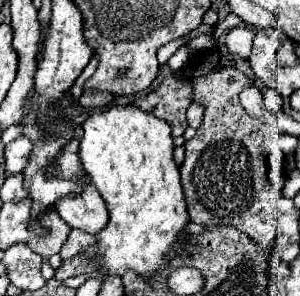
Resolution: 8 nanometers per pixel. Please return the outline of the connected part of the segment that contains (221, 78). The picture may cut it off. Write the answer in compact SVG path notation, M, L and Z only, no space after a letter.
M217 68L193 80L193 100L205 108L203 124L197 128L197 134L185 142L185 160L181 164L181 184L185 192L185 200L189 204L189 216L195 224L205 226L235 226L245 232L251 240L255 240L263 248L271 248L275 240L277 220L281 212L277 210L277 198L283 196L283 150L279 146L279 134L273 132L259 118L249 116L239 104L239 92L251 80L239 70Z

